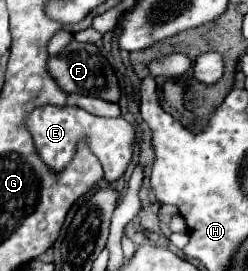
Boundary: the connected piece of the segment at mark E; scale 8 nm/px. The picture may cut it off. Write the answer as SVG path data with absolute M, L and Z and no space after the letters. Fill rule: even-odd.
M68 102L66 108L56 108L54 104L40 106L40 108L32 110L26 120L28 120L28 130L34 138L34 146L36 146L40 160L54 174L62 172L70 164L72 156L76 154L76 144L80 144L80 140L88 142L88 148L92 148L94 156L98 156L98 160L104 168L106 184L114 184L126 172L126 168L132 160L136 132L134 132L134 126L130 122L126 122L124 118L100 118L100 116L94 116L94 114L78 108L76 104Z

